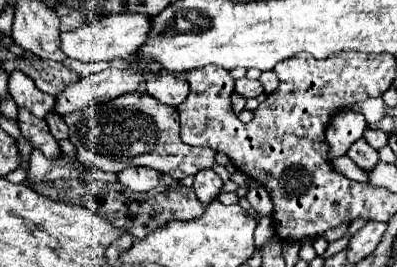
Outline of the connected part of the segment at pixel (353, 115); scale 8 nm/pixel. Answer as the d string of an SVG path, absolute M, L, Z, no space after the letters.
M347 111L333 117L327 127L327 143L331 147L331 157L341 157L347 153L353 141L357 141L367 127L365 115L361 111Z

